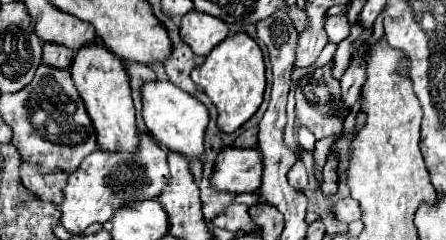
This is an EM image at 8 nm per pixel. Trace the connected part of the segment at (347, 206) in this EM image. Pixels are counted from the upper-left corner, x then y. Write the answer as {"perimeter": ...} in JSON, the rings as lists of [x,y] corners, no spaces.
{"perimeter":[[[343,198],[343,200],[337,200],[333,206],[331,206],[331,214],[337,222],[353,222],[361,216],[361,210],[359,210],[359,202],[355,202],[353,198]]]}

